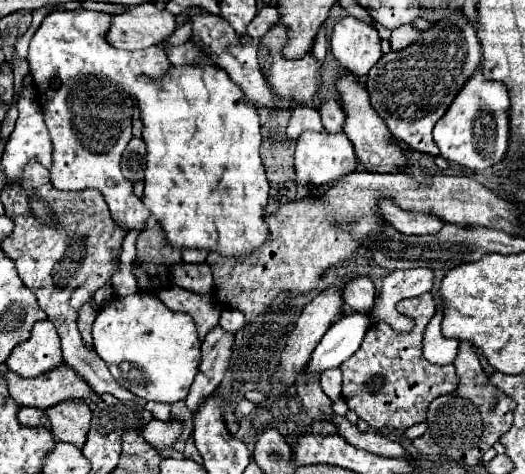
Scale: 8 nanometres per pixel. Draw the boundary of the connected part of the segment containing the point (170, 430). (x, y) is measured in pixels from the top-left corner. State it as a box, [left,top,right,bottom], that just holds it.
[142,419,182,451]

